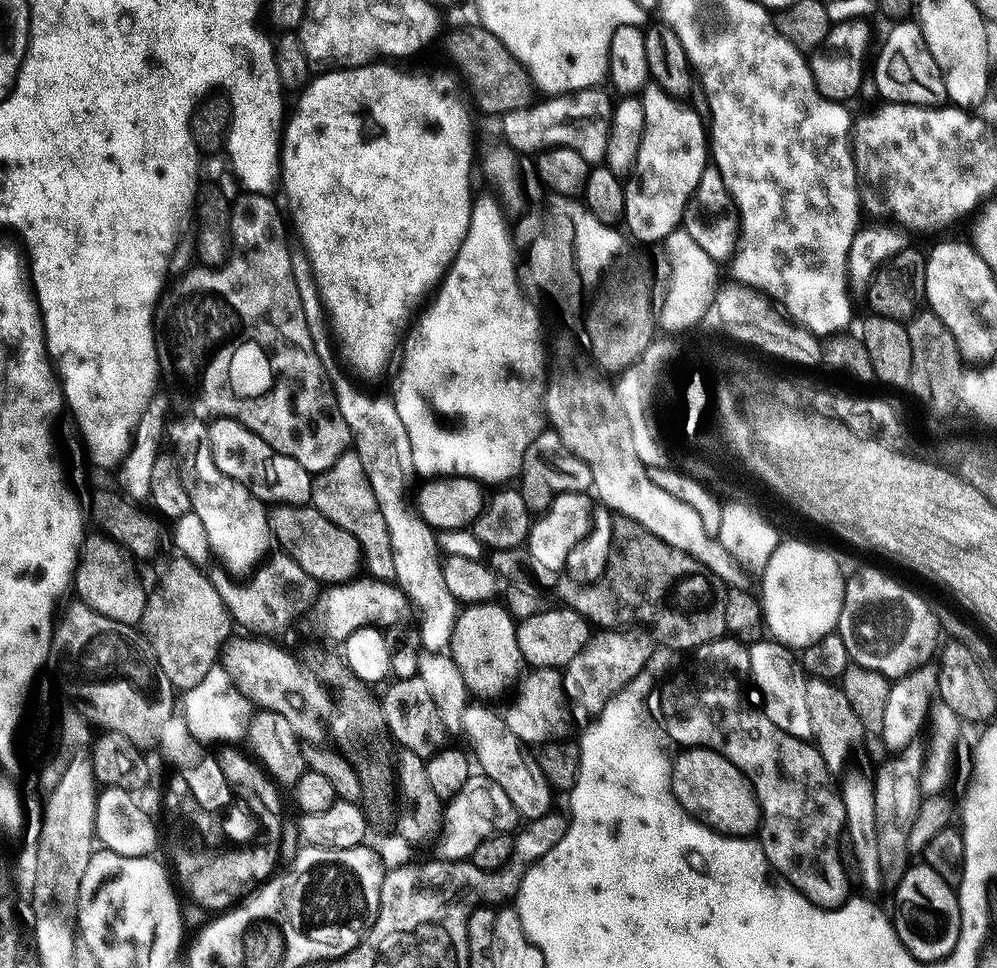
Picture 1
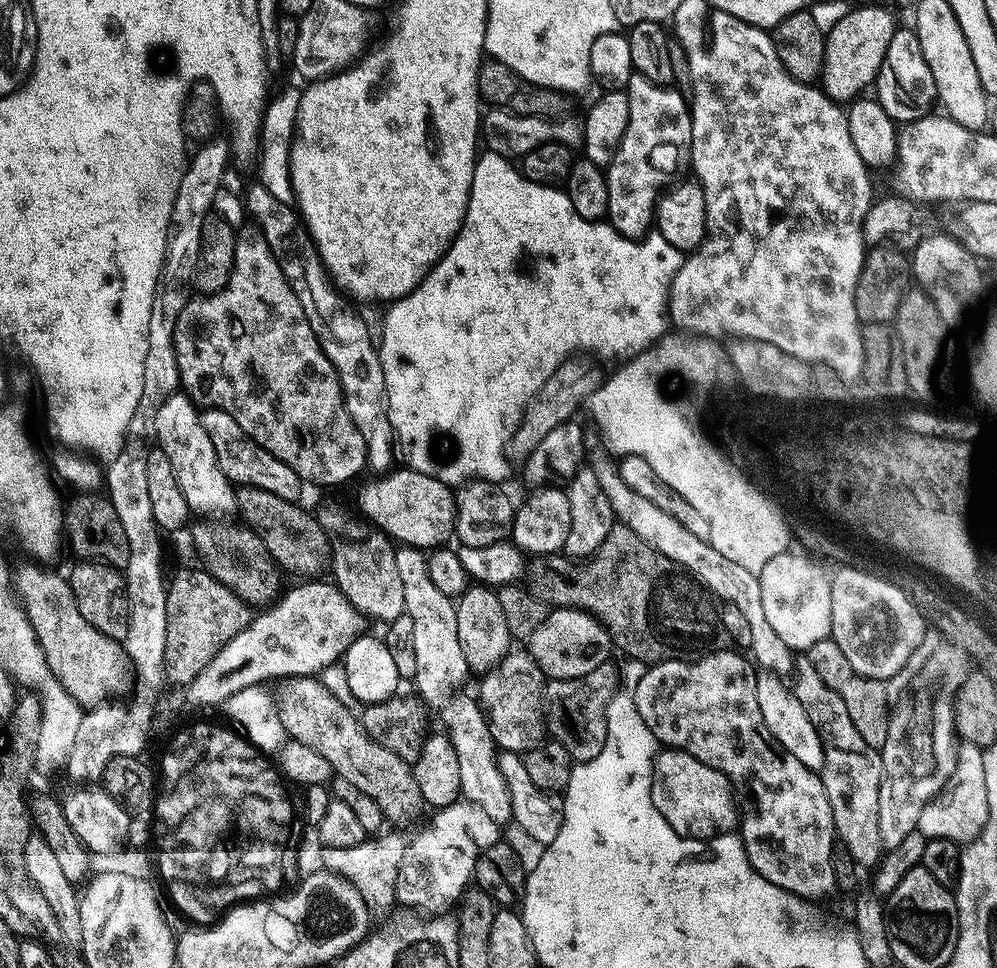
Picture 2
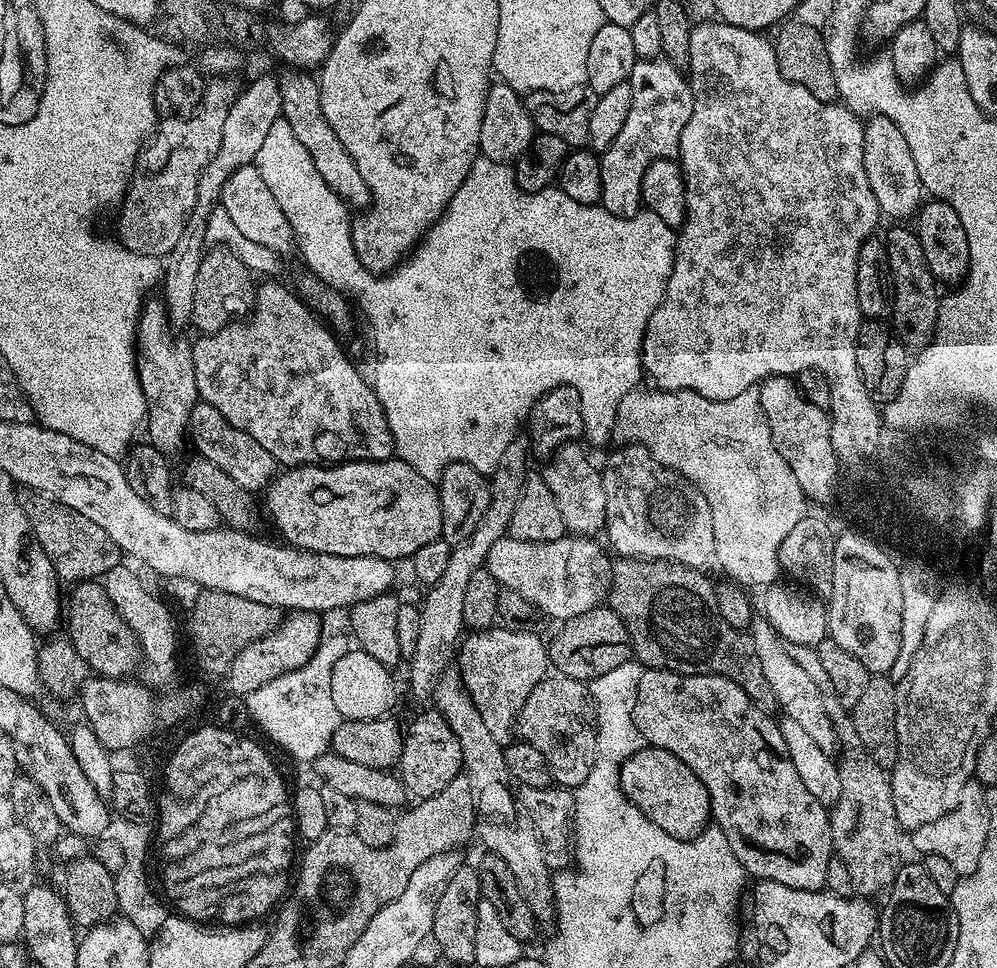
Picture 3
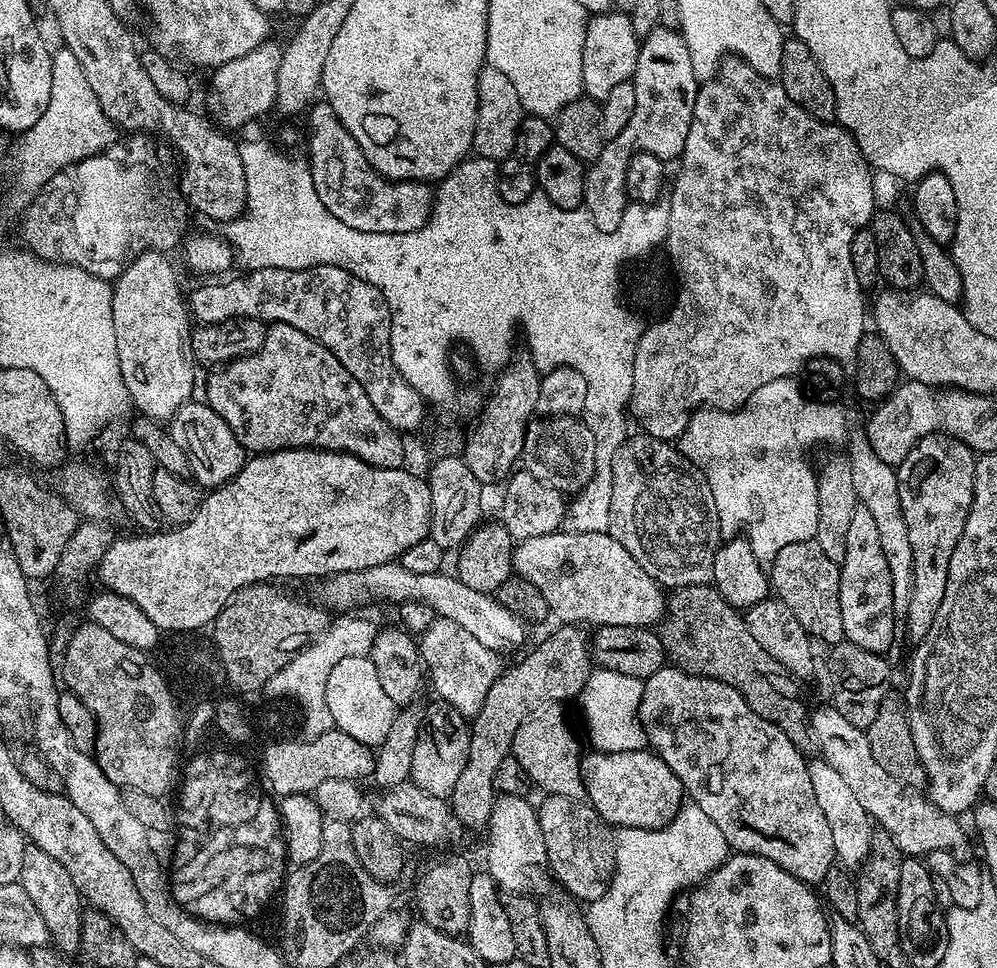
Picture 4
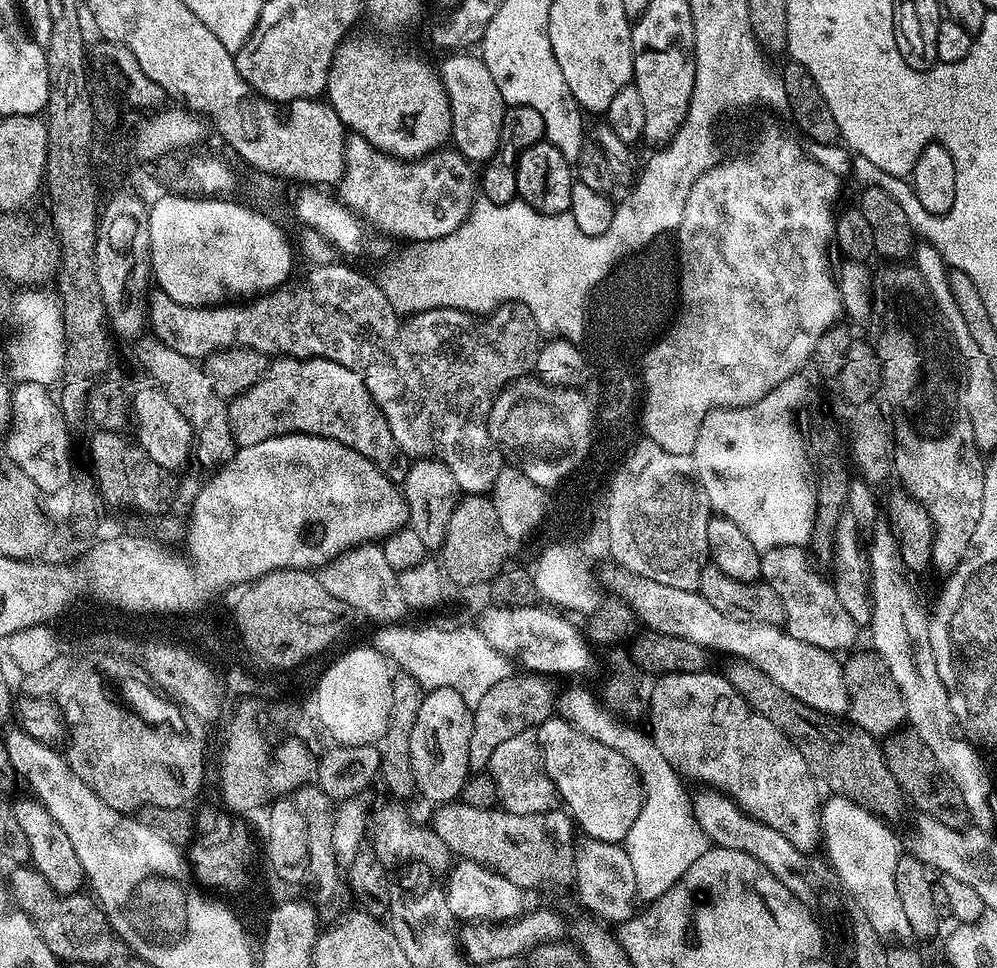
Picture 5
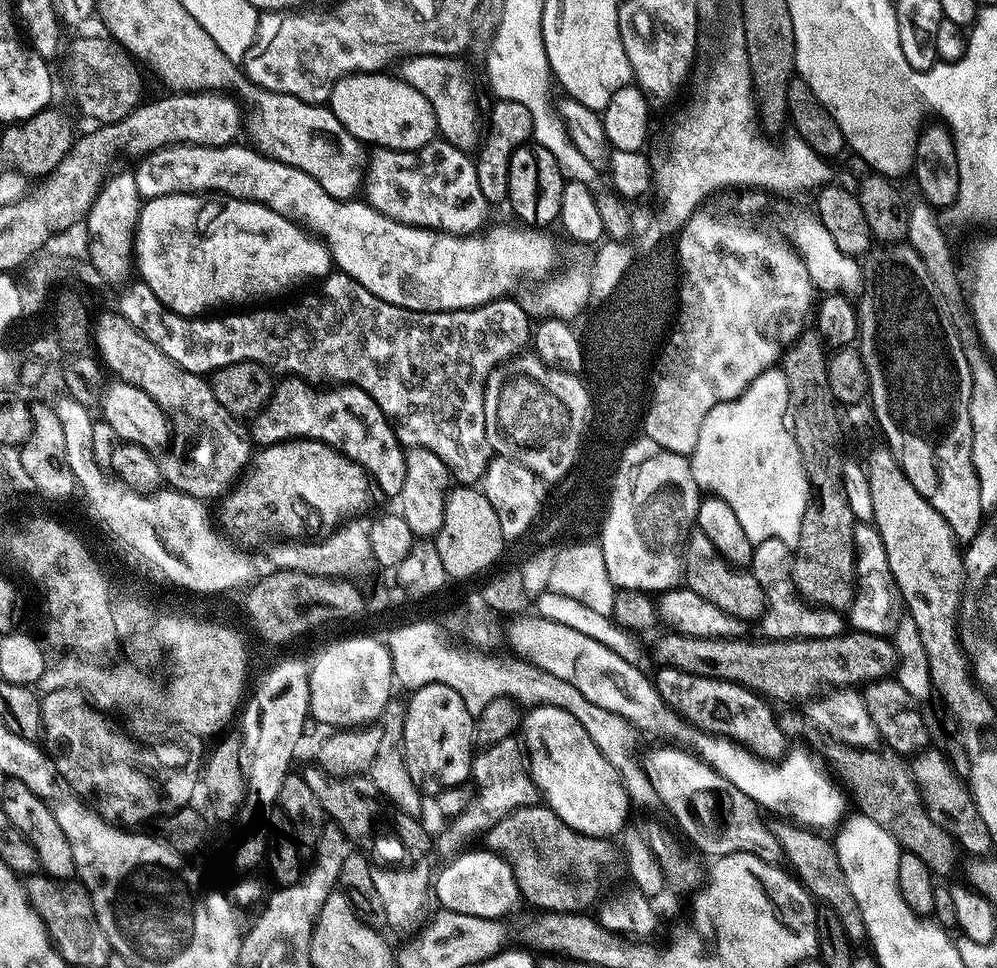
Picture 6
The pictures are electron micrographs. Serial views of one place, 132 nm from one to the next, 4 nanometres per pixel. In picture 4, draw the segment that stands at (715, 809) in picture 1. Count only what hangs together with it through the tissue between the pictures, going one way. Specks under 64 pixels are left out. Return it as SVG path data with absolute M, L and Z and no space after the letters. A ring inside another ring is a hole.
M589 751L582 764L586 800L597 817L604 816L608 823L620 828L664 828L685 803L686 793L666 762L654 758L651 751L640 751Z

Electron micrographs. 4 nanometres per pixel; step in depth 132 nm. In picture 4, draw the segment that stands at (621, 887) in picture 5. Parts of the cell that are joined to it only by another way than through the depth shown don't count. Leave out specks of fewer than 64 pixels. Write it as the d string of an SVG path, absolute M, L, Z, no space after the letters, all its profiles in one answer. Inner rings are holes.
M549 796L543 797L544 801L538 804L536 817L540 823L540 839L542 852L546 857L546 864L552 867L556 880L577 901L591 902L600 897L610 879L610 840L600 836L600 828L594 809L591 804L575 796Z

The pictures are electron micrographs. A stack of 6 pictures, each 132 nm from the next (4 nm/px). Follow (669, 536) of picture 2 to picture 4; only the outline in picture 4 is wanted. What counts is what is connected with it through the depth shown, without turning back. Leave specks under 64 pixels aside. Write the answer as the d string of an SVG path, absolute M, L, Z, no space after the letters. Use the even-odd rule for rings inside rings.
M835 706L827 707L813 707L811 709L810 732L814 737L814 744L820 747L819 755L822 759L830 766L834 766L834 770L838 770L838 774L842 774L846 786L850 786L854 798L858 798L858 802L867 810L869 817L877 825L880 823L884 827L881 829L896 843L901 853L907 854L909 857L924 858L930 852L951 849L953 847L952 843L960 836L960 824L956 821L959 819L955 815L939 812L931 801L921 793L920 797L918 793L911 792L913 789L909 785L896 780L890 774L886 774L886 770L882 770L882 766L878 766L878 762L874 762L874 754L870 754L870 742L865 729L854 726L854 722L846 722L846 718L842 718L842 714L838 714Z

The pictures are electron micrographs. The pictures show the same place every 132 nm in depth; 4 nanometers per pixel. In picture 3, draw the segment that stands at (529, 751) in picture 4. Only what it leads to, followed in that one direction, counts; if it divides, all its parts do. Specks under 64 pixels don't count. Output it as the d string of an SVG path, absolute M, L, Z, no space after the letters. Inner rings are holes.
M559 674L549 675L541 680L524 703L524 709L520 711L518 732L545 758L551 772L551 779L557 785L575 790L579 784L586 782L586 777L590 775L590 770L596 761L596 707L592 701L589 685L583 680L575 680Z

